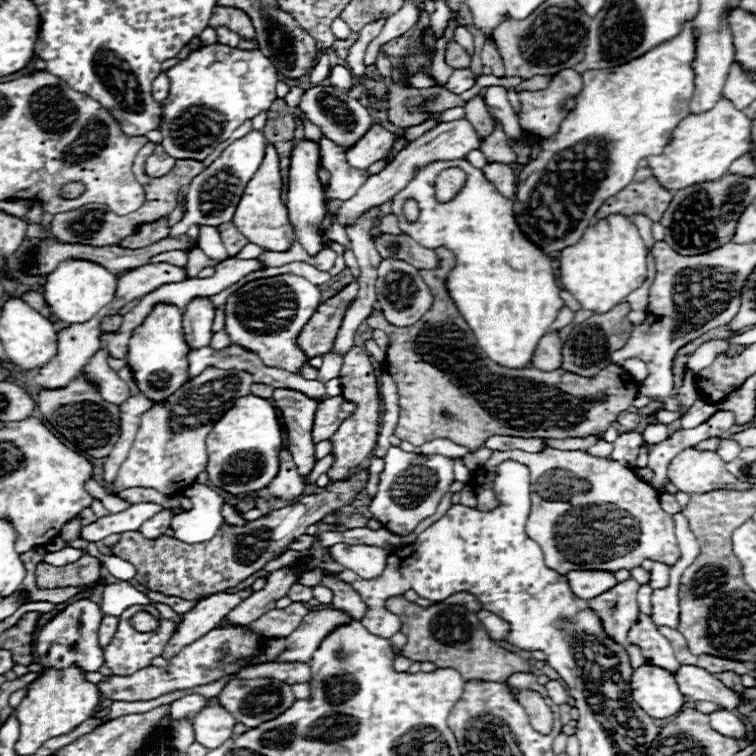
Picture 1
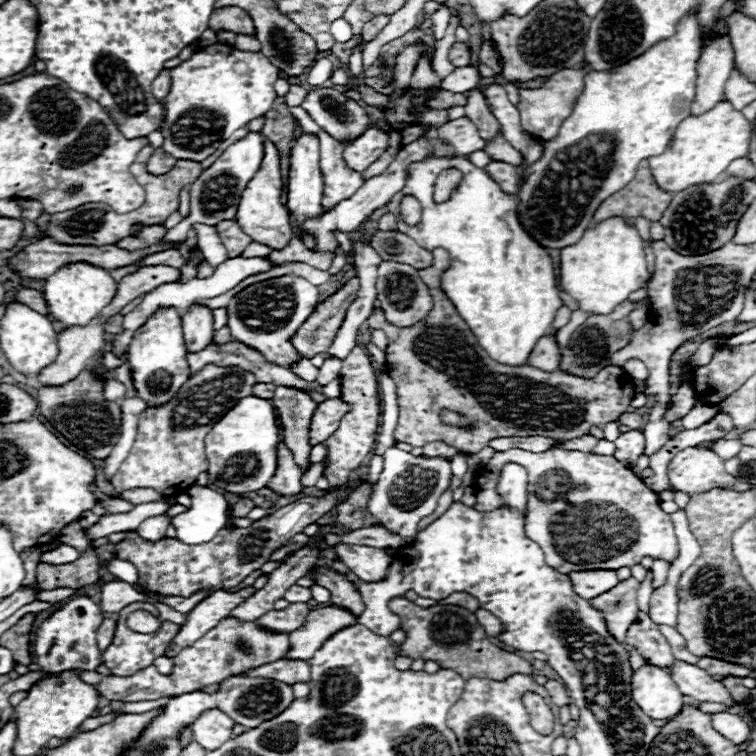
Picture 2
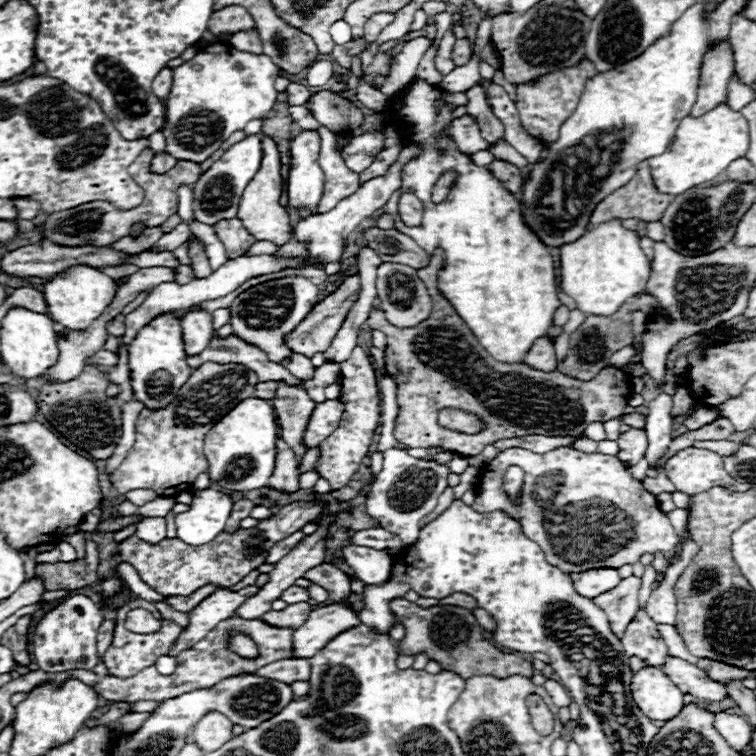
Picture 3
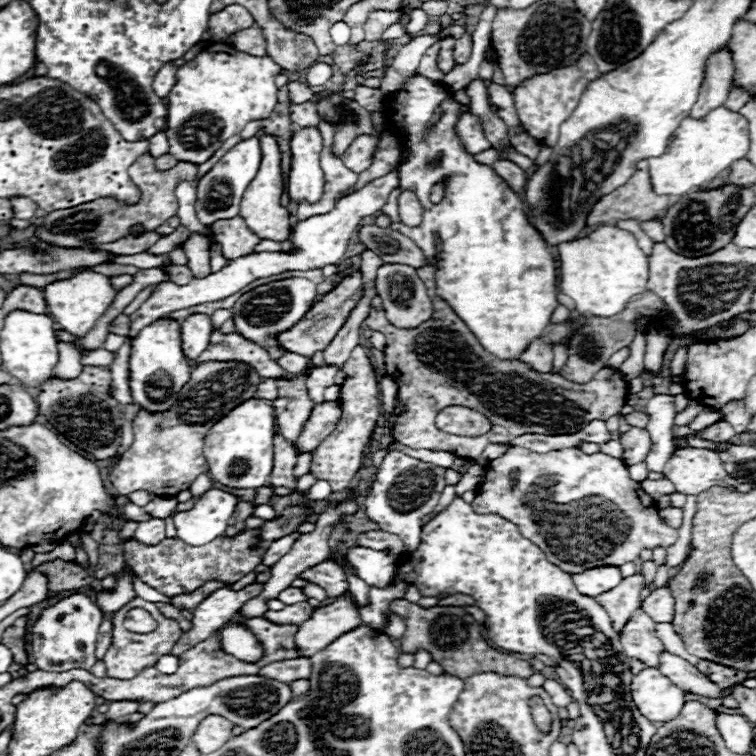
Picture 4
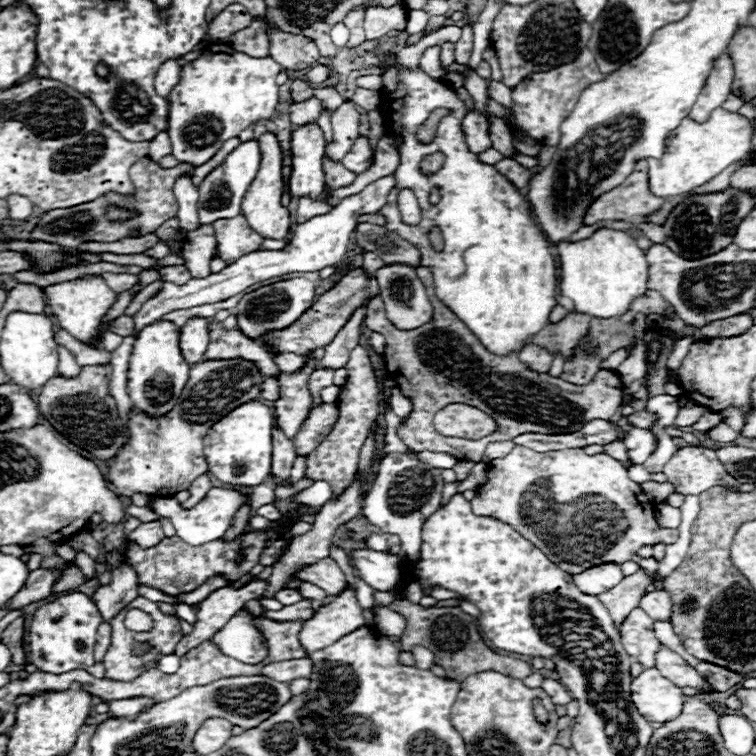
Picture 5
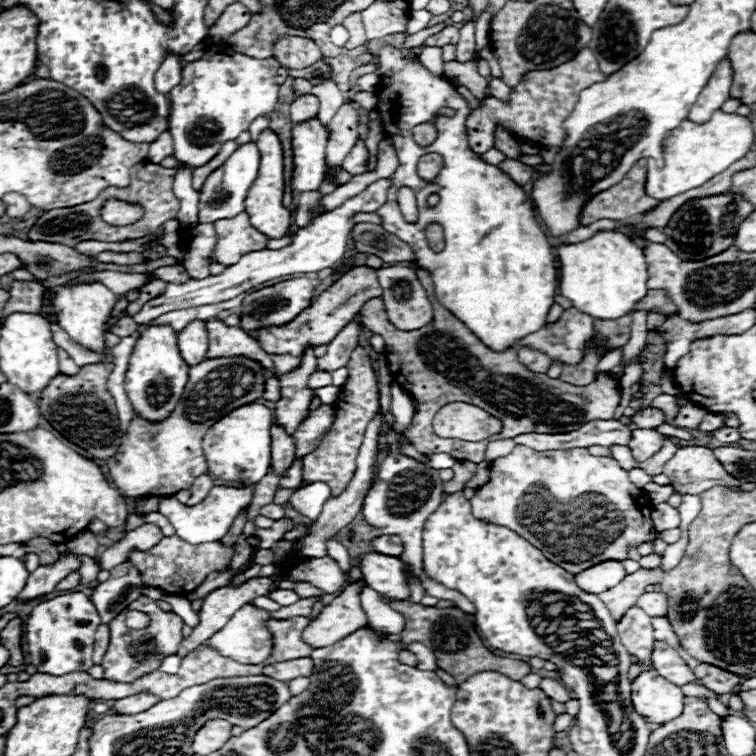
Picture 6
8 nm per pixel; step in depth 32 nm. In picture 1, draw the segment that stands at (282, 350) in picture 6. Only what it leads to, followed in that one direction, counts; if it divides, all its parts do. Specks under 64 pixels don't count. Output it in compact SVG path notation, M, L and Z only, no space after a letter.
M354 280L346 288L342 288L336 296L322 302L322 306L318 306L318 310L306 322L306 326L296 338L296 344L308 358L326 354L330 350L338 334L338 328L344 320L344 312L348 304L356 298L356 292L358 292L358 282Z

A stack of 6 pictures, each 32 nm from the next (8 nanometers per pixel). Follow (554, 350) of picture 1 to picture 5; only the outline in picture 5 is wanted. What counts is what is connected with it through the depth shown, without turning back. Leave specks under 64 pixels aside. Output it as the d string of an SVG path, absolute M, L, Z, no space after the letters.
M532 344L524 346L518 352L518 358L520 358L520 362L524 362L534 372L548 372L550 364L552 364L552 354L544 352L544 348L538 348Z

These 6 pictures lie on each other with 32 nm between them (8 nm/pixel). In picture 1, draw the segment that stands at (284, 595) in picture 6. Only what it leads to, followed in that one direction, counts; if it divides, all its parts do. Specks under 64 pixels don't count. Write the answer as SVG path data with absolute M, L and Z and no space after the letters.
M294 584L294 586L288 590L286 596L288 596L292 602L308 602L308 600L312 600L312 588Z

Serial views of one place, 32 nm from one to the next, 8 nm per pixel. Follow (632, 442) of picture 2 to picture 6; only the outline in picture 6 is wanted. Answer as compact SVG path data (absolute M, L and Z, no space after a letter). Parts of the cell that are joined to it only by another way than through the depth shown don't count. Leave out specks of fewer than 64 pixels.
M654 428L652 430L634 430L632 432L632 442L630 442L630 450L632 450L632 456L642 462L650 456L654 456L664 444L664 436L658 434Z

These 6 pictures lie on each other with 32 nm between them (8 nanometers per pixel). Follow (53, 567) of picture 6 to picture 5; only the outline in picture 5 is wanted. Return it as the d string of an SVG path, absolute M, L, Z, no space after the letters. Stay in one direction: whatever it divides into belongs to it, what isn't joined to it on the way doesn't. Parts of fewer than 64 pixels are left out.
M46 568L32 570L26 578L24 590L20 590L20 594L16 594L16 598L8 606L20 608L46 598L48 594L52 594L52 586L58 580L58 576L60 576L60 570L46 570Z

